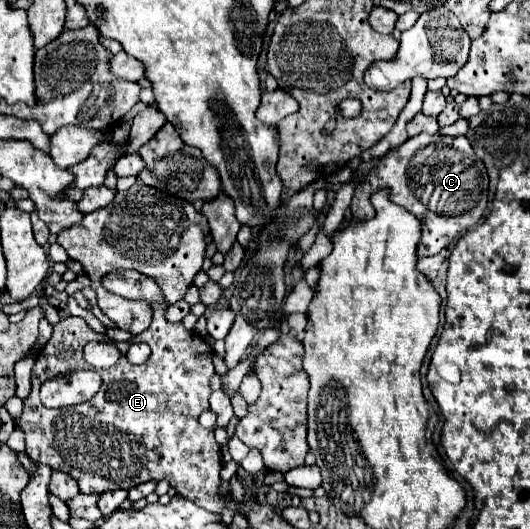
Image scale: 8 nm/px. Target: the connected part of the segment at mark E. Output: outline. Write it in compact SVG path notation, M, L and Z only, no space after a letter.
M116 269L108 273L102 279L104 287L110 289L116 295L124 295L126 299L146 299L152 309L154 309L154 319L152 325L140 335L140 343L150 345L152 353L146 363L142 365L132 365L126 359L126 351L130 343L118 343L120 351L120 361L110 367L110 369L98 369L102 375L104 383L100 391L86 403L82 405L72 405L64 409L48 409L40 403L38 391L46 379L54 377L68 377L72 371L78 369L94 369L90 363L84 361L82 349L88 341L104 341L106 337L94 333L84 319L80 317L68 317L62 319L60 323L54 325L52 339L46 343L46 347L38 353L36 365L32 369L32 393L28 399L24 399L24 413L20 417L20 427L26 433L26 453L30 459L36 463L44 463L50 469L64 471L70 477L76 479L80 485L80 493L106 493L106 491L116 491L116 489L132 489L140 483L146 481L162 481L166 479L170 487L182 495L184 499L190 499L202 509L208 509L212 513L222 513L226 507L226 501L218 495L218 485L220 485L220 447L214 439L214 429L206 429L198 423L198 417L204 409L208 409L208 397L210 397L210 379L214 375L214 365L212 365L212 349L206 341L198 337L194 331L186 331L182 323L168 323L164 319L166 305L164 297L150 281L150 277L144 277L138 271L126 271L126 269Z

